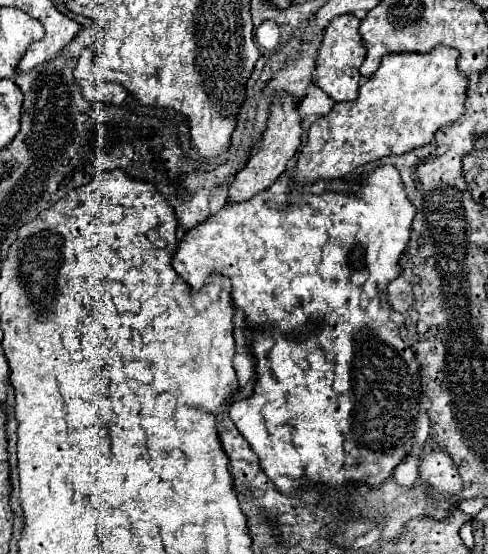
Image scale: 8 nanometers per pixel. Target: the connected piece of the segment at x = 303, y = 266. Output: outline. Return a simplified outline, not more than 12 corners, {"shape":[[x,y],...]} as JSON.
{"shape":[[262,191],[174,251],[254,335],[230,417],[278,491],[380,487],[418,417],[390,321],[416,207]]}

